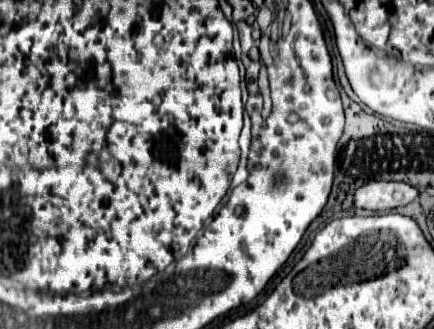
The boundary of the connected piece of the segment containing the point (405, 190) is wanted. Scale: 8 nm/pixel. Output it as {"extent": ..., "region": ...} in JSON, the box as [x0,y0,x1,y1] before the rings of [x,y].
{"extent":[354,181,418,211],"region":[[[372,181],[362,185],[354,193],[354,207],[388,211],[402,205],[408,205],[418,199],[418,193],[412,185],[400,181]]]}

